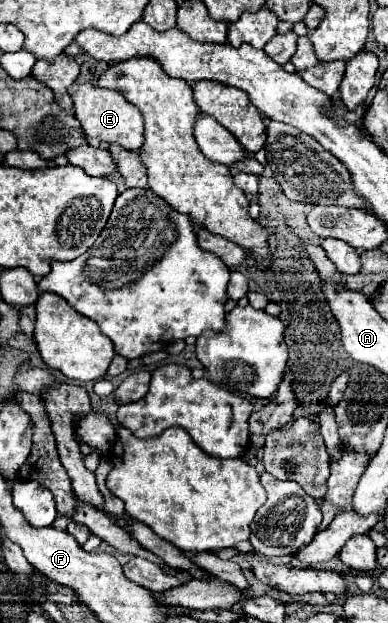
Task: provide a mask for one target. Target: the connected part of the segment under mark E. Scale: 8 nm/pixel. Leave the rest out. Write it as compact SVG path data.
M73 84L69 96L75 104L75 118L81 122L81 130L91 142L119 144L127 150L139 150L143 146L143 118L131 102L127 102L119 92L99 88L93 84Z

